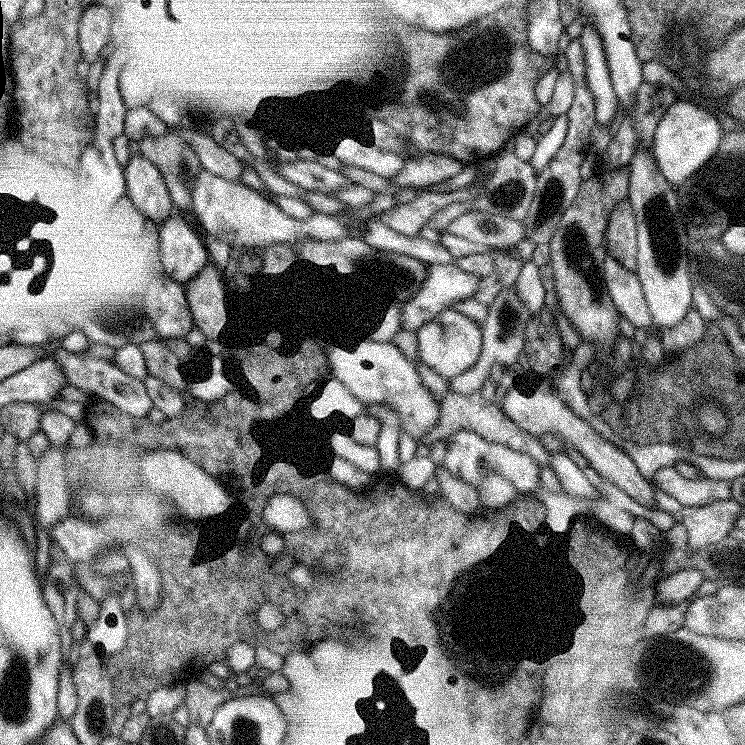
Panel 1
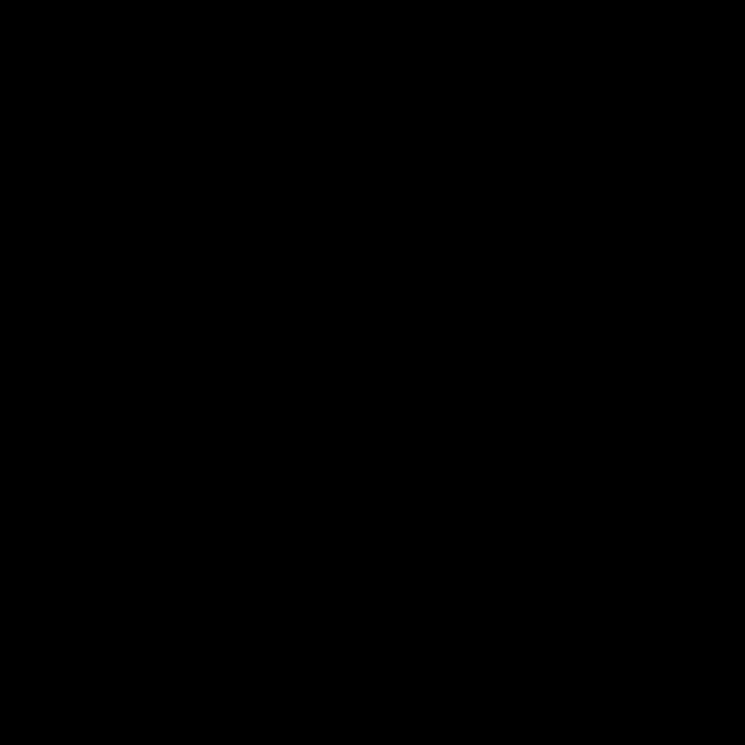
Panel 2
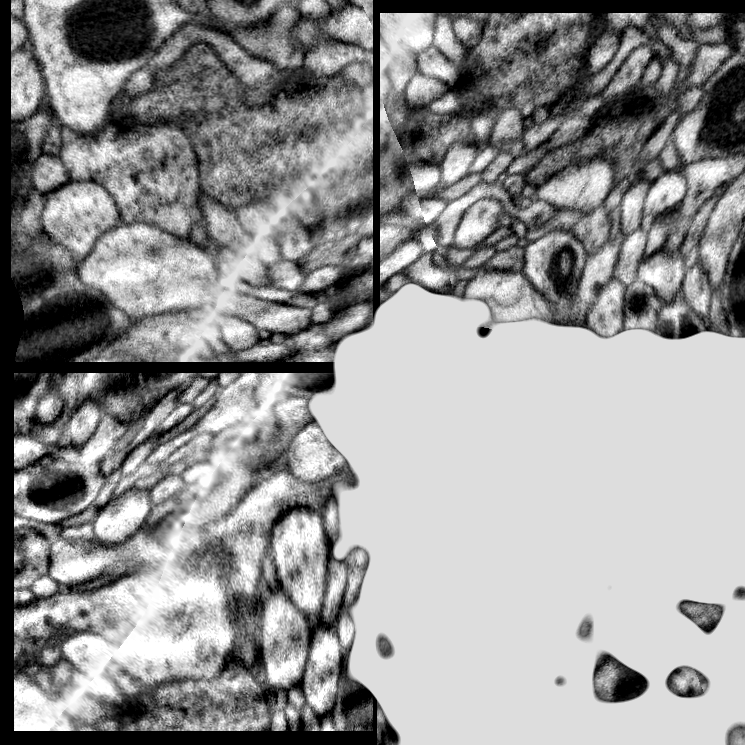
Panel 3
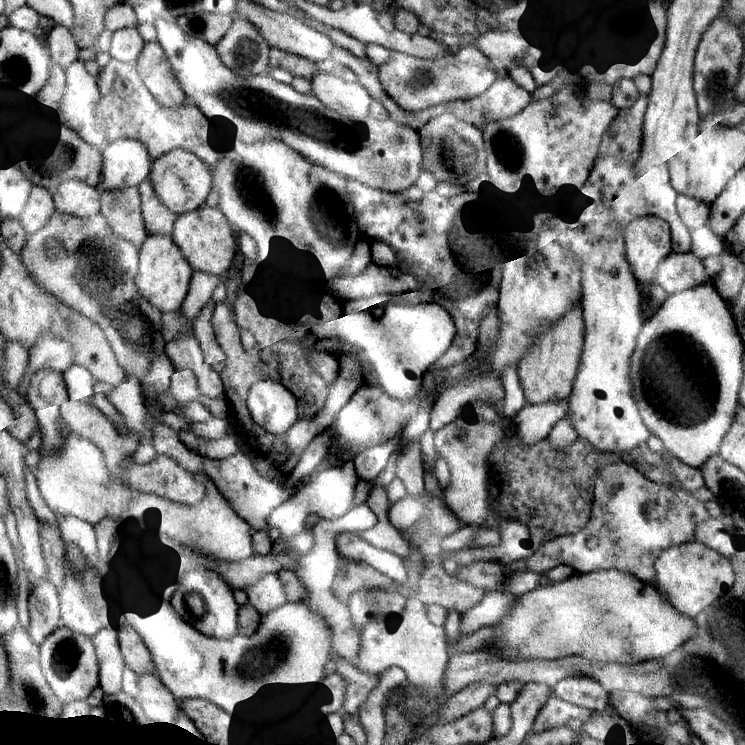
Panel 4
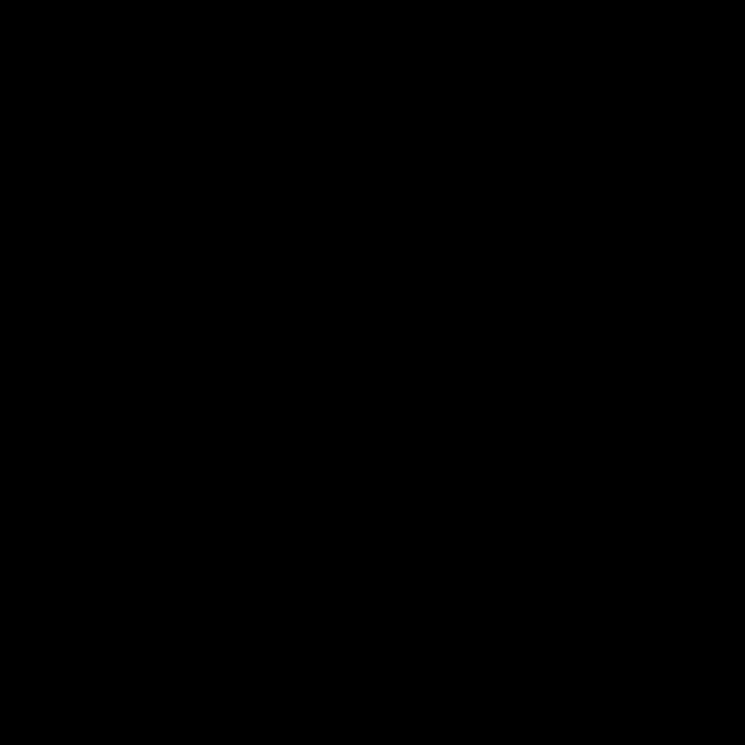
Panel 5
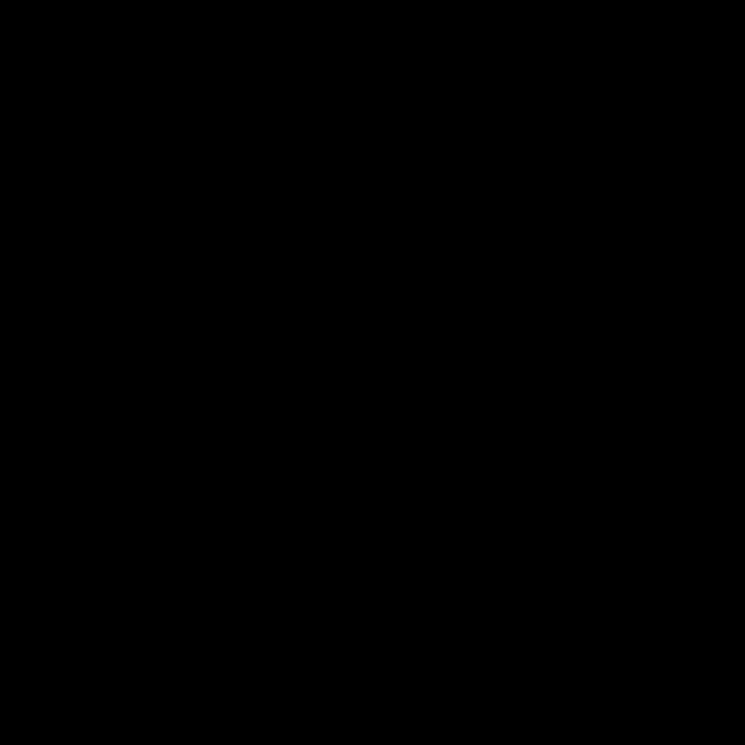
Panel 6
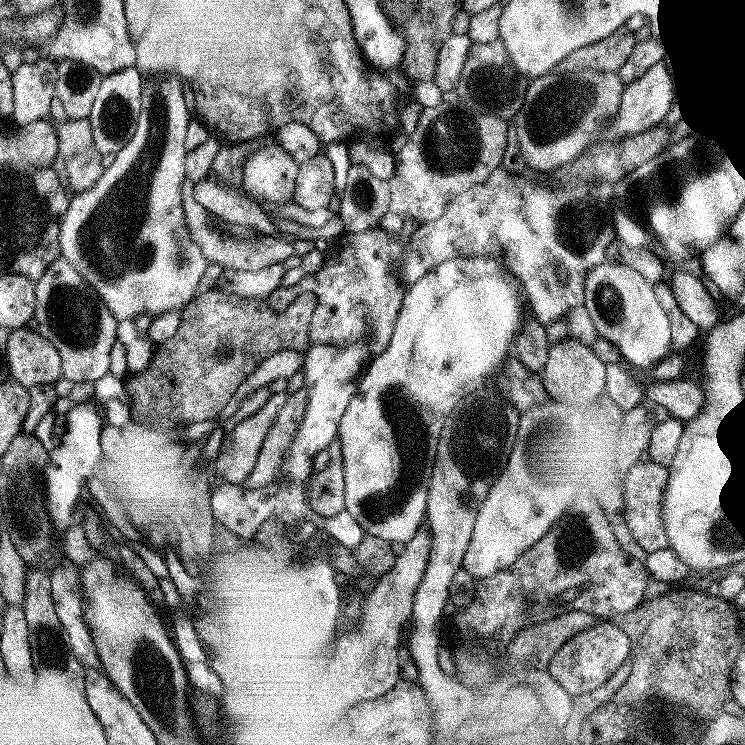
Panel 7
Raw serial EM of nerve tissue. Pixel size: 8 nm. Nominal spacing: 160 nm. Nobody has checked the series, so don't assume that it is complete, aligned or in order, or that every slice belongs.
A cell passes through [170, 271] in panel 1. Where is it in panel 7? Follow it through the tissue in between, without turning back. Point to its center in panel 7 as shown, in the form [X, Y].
[9, 299]

